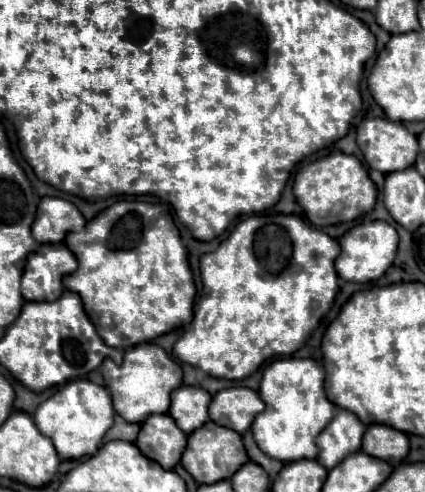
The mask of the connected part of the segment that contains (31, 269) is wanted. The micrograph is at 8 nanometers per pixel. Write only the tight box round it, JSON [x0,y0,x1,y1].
[21,243,77,301]

